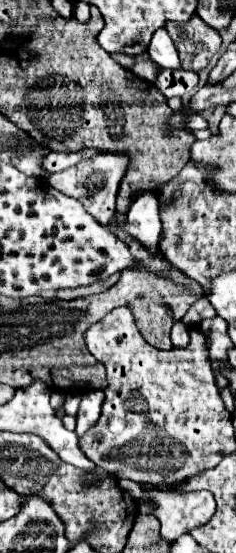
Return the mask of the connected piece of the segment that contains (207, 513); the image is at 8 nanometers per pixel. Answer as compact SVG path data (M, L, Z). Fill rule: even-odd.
M157 489L153 501L157 501L157 509L145 509L139 503L139 511L155 515L165 531L191 531L215 515L215 497L209 491L169 493L169 489Z

